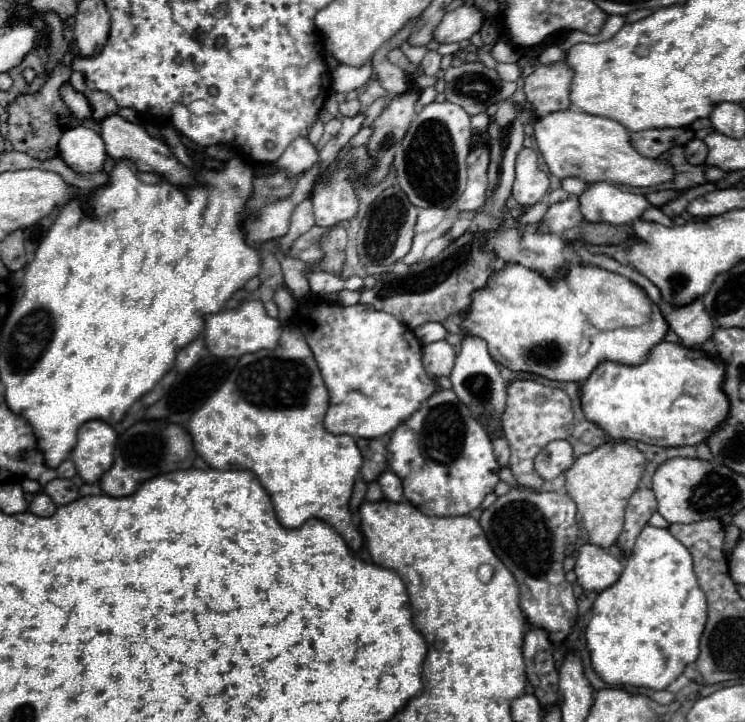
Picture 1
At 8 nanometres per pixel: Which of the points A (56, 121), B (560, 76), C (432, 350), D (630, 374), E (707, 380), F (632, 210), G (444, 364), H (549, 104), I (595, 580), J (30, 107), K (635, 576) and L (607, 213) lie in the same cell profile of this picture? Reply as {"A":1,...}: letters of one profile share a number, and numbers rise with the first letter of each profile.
{"A":1,"B":2,"C":3,"D":4,"E":4,"F":5,"G":3,"H":2,"I":6,"J":1,"K":7,"L":5}

